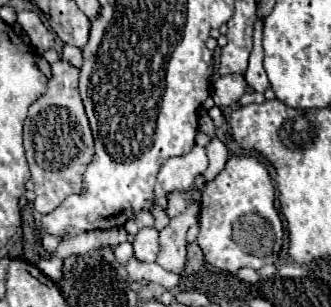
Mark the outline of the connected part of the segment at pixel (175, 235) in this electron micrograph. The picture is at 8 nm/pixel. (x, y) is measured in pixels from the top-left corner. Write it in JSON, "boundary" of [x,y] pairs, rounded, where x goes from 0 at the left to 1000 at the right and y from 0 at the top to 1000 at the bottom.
{"boundary":[[[568,661],[562,687],[514,713],[514,726],[483,752],[483,824],[471,857],[495,876],[538,889],[562,850],[562,752],[580,726],[598,726],[598,661]]]}

